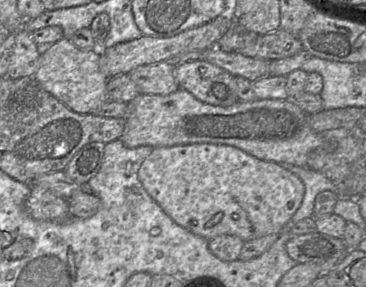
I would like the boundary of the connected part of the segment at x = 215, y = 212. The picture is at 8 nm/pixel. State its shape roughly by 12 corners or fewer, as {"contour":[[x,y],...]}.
{"contour":[[223,144],[155,147],[138,178],[207,240],[280,234],[305,194]]}

